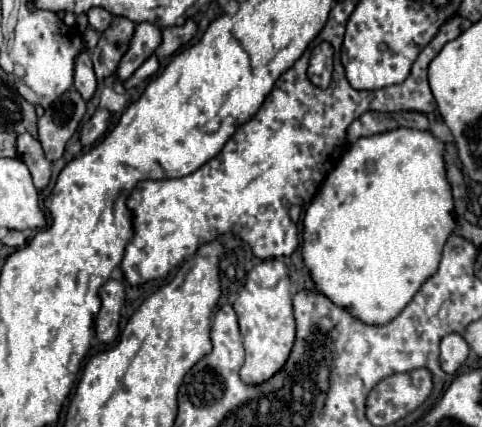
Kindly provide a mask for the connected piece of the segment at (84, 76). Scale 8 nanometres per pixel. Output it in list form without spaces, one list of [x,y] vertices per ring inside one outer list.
[[[83,50],[77,58],[75,58],[75,88],[79,90],[79,94],[89,100],[95,92],[97,80],[95,80],[95,72],[93,72],[93,64],[91,64],[91,56],[87,50]]]

